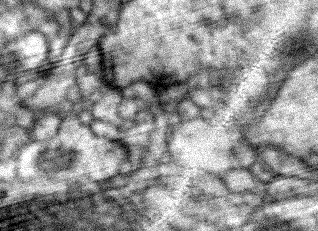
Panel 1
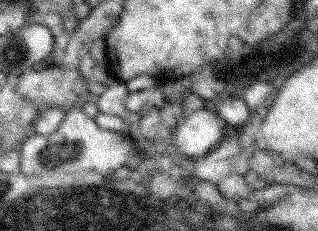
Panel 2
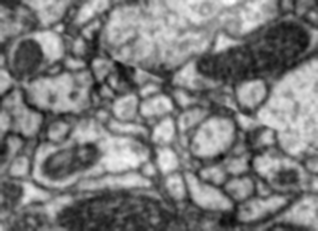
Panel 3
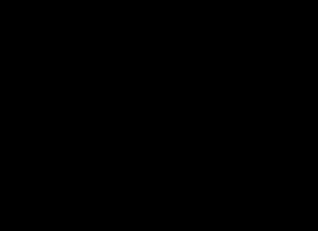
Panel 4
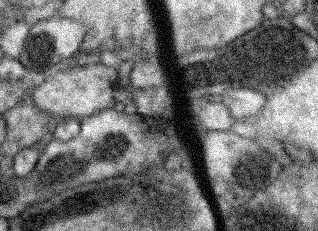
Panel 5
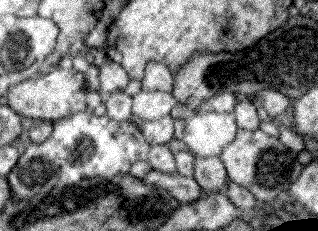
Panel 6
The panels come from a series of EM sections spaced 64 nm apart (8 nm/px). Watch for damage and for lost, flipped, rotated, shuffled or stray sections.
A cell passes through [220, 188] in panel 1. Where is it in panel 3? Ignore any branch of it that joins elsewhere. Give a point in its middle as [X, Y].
[175, 187]

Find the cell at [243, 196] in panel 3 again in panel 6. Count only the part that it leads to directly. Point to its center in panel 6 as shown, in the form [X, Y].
[211, 174]

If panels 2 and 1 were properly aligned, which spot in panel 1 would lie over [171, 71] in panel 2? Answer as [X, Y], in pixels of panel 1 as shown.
[167, 78]

